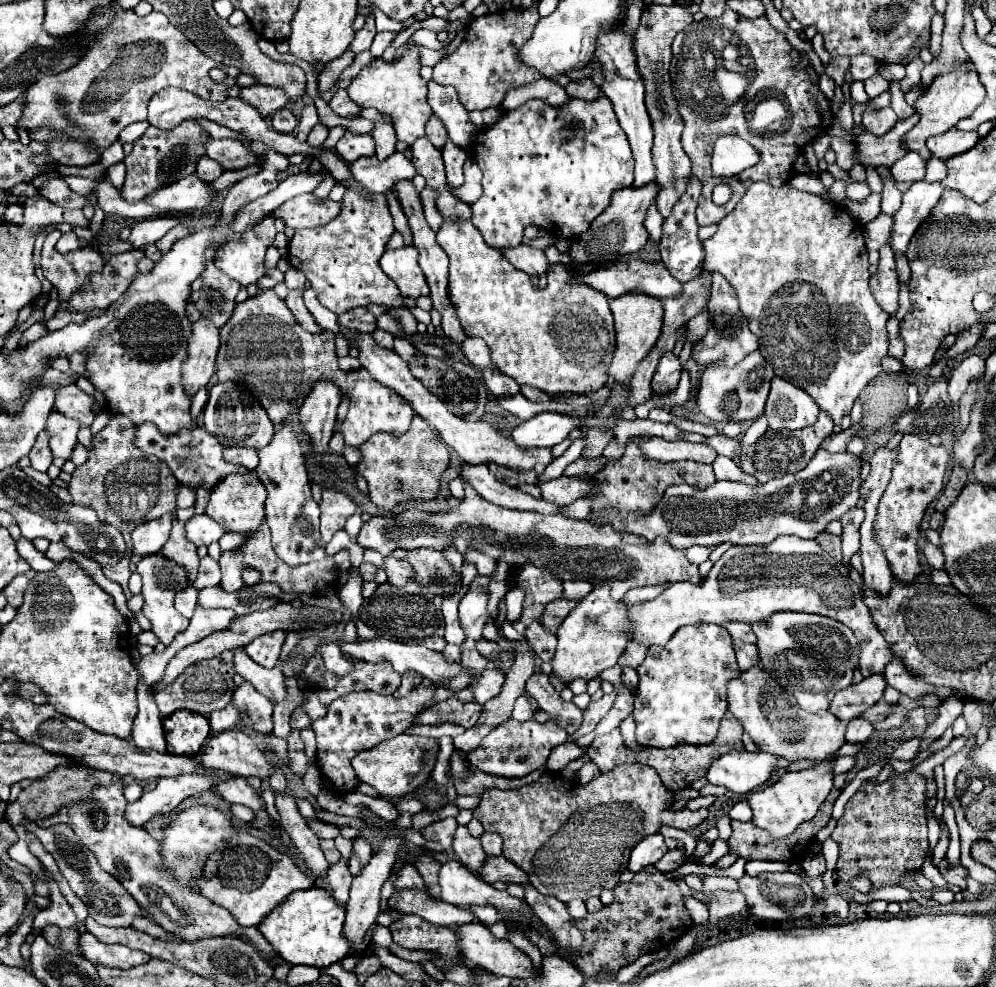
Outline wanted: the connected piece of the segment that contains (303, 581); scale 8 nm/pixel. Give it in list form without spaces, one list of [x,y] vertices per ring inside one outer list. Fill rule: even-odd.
[[[262,520],[260,528],[246,538],[246,542],[236,548],[236,550],[226,550],[220,556],[220,568],[222,568],[222,582],[220,586],[226,592],[238,592],[240,588],[244,588],[244,580],[242,574],[244,570],[252,568],[258,570],[262,574],[262,582],[274,582],[278,584],[284,592],[294,592],[294,594],[308,594],[308,596],[324,596],[324,594],[334,594],[338,592],[340,584],[338,584],[338,568],[334,562],[332,554],[326,554],[324,560],[320,562],[308,562],[308,564],[300,564],[300,566],[288,566],[284,564],[284,560],[280,560],[272,548],[270,542],[270,528],[266,524],[266,520]]]

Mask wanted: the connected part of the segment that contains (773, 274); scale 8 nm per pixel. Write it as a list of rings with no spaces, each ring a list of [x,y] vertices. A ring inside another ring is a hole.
[[[754,182],[752,188],[746,190],[746,194],[742,196],[742,200],[736,204],[736,208],[724,216],[724,220],[720,220],[718,224],[718,232],[704,240],[704,268],[722,274],[730,286],[736,290],[736,296],[740,300],[740,312],[746,316],[750,332],[758,336],[758,344],[760,344],[760,352],[762,356],[768,360],[768,364],[772,364],[776,376],[784,376],[786,380],[792,380],[794,384],[800,384],[800,388],[804,388],[814,400],[816,404],[828,412],[834,420],[834,424],[840,424],[842,416],[850,412],[854,400],[860,396],[862,388],[874,380],[876,376],[880,376],[882,370],[882,356],[886,356],[888,352],[888,332],[886,332],[886,322],[888,322],[888,312],[884,312],[880,308],[880,304],[874,300],[874,294],[870,290],[870,264],[868,264],[868,250],[864,246],[864,238],[862,238],[862,230],[860,230],[860,222],[856,222],[850,214],[842,214],[840,208],[832,202],[826,202],[824,198],[816,196],[816,194],[808,194],[802,190],[796,190],[792,184],[782,184],[782,186],[770,186],[766,182]]]

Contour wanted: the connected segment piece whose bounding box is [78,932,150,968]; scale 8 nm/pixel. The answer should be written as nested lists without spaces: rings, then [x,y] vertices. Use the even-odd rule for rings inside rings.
[[[90,932],[80,934],[78,946],[80,946],[80,954],[96,966],[132,968],[132,966],[140,966],[140,964],[150,960],[150,956],[140,952],[140,950],[130,950],[130,948],[120,946],[120,944],[108,946],[108,944],[96,940],[96,936],[92,936]]]

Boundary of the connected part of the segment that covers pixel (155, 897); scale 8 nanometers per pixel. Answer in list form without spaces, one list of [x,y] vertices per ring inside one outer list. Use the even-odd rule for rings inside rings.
[[[100,786],[96,788],[92,800],[86,800],[84,804],[72,804],[68,808],[62,808],[52,820],[42,820],[40,826],[54,826],[60,822],[68,822],[76,836],[82,838],[82,842],[94,852],[96,860],[100,866],[114,876],[126,892],[138,902],[138,906],[148,912],[160,926],[168,932],[176,932],[178,936],[184,936],[184,940],[196,942],[212,936],[238,936],[238,938],[248,938],[260,952],[268,956],[276,964],[278,954],[274,948],[268,944],[268,940],[260,934],[258,928],[244,928],[236,922],[236,918],[224,910],[222,906],[210,902],[204,898],[200,892],[188,892],[188,888],[180,888],[172,874],[164,870],[160,864],[160,846],[156,840],[144,830],[144,828],[134,828],[130,826],[124,818],[122,812],[126,808],[126,798],[122,794],[122,786]],[[102,814],[106,814],[106,824],[98,824],[102,820]]]

